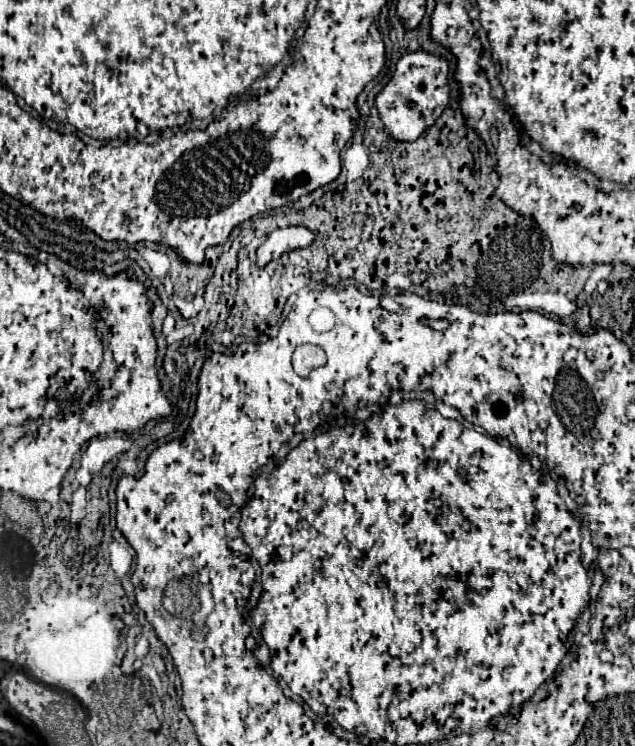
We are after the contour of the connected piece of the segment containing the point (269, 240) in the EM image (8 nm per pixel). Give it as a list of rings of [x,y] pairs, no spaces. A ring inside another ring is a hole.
[[[291,226],[291,228],[279,228],[273,230],[257,248],[257,256],[255,256],[255,264],[257,266],[265,266],[271,260],[277,260],[281,254],[297,250],[297,248],[305,248],[315,240],[313,232],[309,228],[303,226]]]

